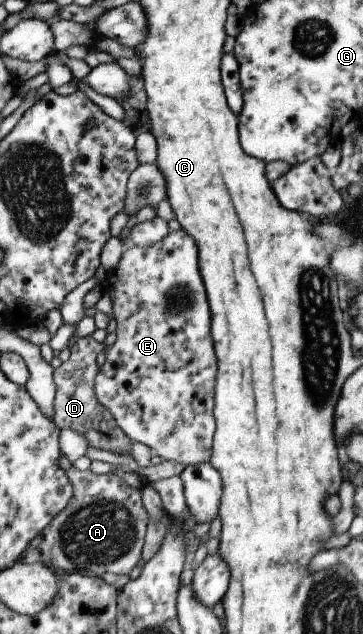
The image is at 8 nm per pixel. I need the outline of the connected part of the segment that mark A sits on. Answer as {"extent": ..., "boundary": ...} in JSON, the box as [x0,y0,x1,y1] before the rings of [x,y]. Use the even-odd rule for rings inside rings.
{"extent":[21,466,148,577],"boundary":[[[71,466],[65,475],[72,487],[71,499],[50,524],[31,540],[21,560],[25,563],[42,563],[57,573],[77,571],[95,577],[105,573],[127,575],[140,560],[148,520],[140,500],[141,489],[127,486],[114,472],[97,475],[89,469],[79,471]]]}

